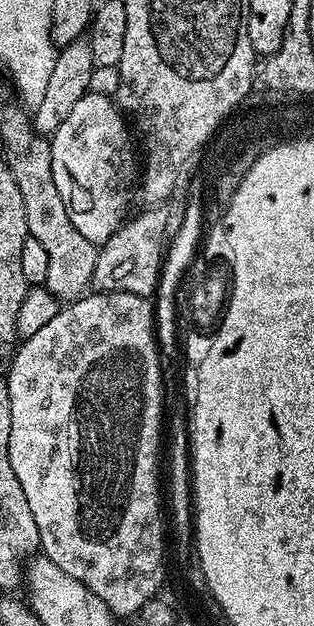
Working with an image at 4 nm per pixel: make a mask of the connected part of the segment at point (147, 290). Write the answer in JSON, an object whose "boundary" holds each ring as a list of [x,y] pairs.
{"boundary":[[[141,210],[136,213],[134,218],[131,216],[125,220],[99,248],[96,271],[92,271],[90,280],[91,290],[99,293],[131,293],[147,299],[155,296],[175,222],[165,210],[154,210],[152,213]]]}

